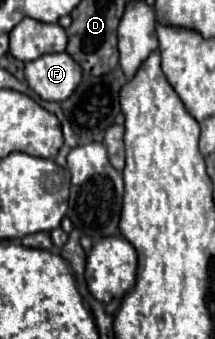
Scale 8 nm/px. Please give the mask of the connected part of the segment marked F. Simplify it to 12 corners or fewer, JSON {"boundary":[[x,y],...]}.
{"boundary":[[67,54],[25,64],[29,88],[47,102],[67,100],[81,66]]}

